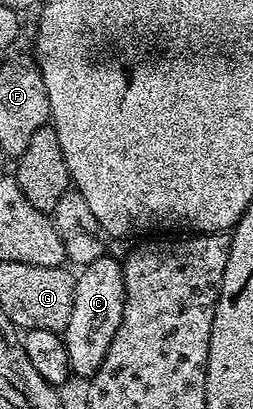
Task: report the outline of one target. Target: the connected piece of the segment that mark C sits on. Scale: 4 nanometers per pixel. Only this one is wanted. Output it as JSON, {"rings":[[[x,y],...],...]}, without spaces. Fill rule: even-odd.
{"rings":[[[112,255],[100,257],[76,274],[71,319],[67,319],[63,330],[69,368],[76,376],[78,373],[82,379],[88,379],[99,371],[107,347],[111,347],[111,339],[115,339],[115,331],[119,331],[124,306],[125,271],[118,258],[116,261]]]}

